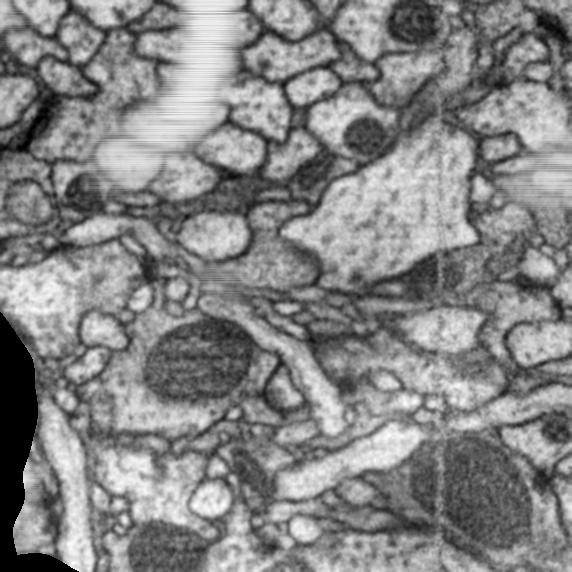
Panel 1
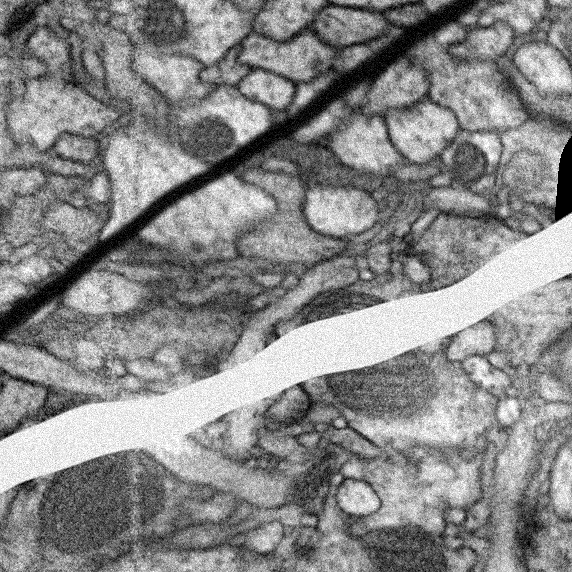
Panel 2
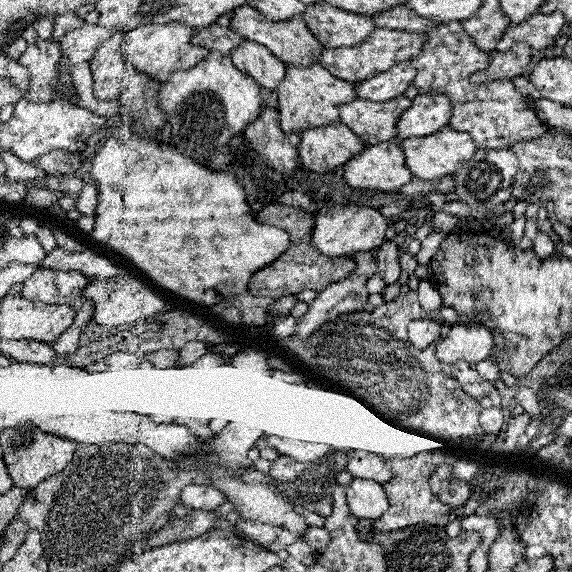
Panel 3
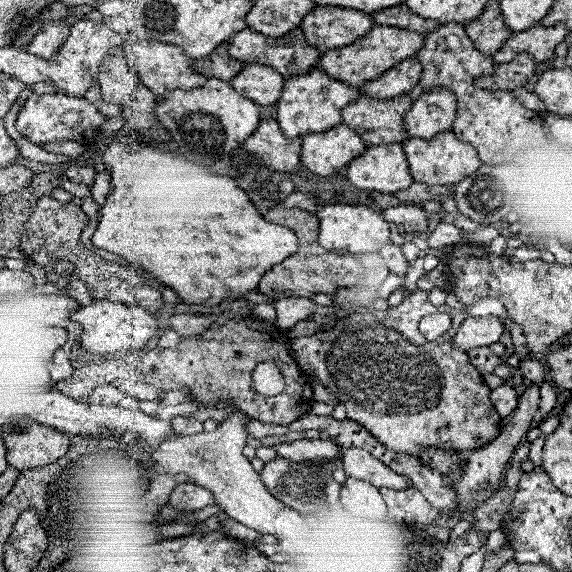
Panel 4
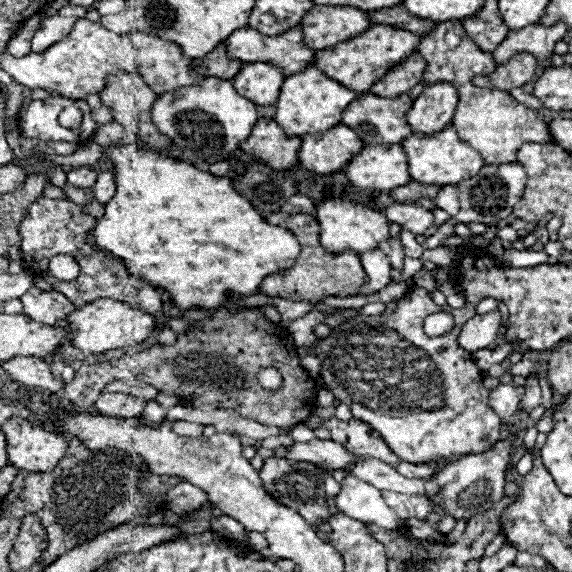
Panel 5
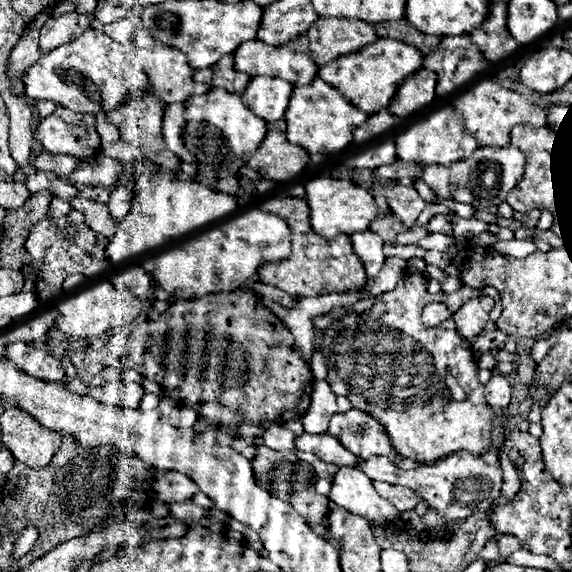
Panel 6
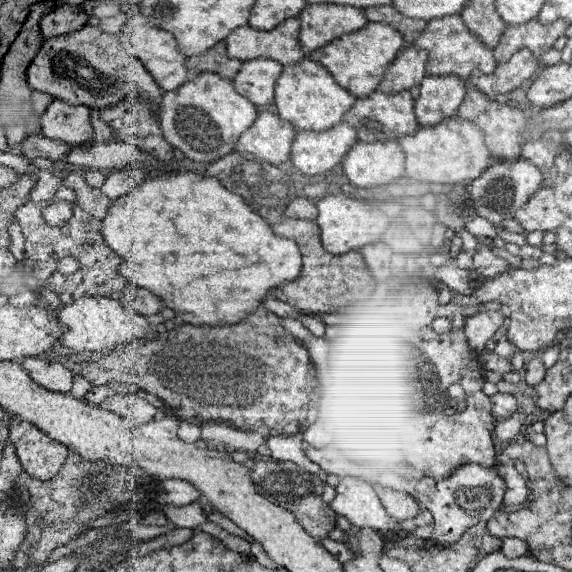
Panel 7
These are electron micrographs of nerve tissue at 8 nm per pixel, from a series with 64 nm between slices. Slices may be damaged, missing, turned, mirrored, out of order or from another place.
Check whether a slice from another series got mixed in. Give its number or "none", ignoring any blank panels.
none

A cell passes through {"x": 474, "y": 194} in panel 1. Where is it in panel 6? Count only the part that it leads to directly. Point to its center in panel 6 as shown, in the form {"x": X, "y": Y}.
{"x": 120, "y": 203}

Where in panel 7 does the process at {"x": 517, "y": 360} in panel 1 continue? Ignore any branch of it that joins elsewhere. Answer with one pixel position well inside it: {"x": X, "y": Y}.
{"x": 9, "y": 333}

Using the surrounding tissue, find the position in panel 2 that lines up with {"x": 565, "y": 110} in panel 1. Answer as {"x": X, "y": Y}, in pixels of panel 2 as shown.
{"x": 9, "y": 106}

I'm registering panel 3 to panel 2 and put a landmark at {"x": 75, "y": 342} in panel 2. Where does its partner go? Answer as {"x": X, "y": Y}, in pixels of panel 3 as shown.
{"x": 108, "y": 355}

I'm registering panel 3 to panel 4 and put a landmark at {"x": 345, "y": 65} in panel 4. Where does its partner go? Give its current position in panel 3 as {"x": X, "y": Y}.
{"x": 343, "y": 65}

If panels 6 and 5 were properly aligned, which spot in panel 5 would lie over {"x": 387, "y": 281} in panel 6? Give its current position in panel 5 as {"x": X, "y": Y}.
{"x": 393, "y": 292}

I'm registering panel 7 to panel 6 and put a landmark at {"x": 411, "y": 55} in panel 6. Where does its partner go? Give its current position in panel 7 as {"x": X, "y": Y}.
{"x": 402, "y": 39}

